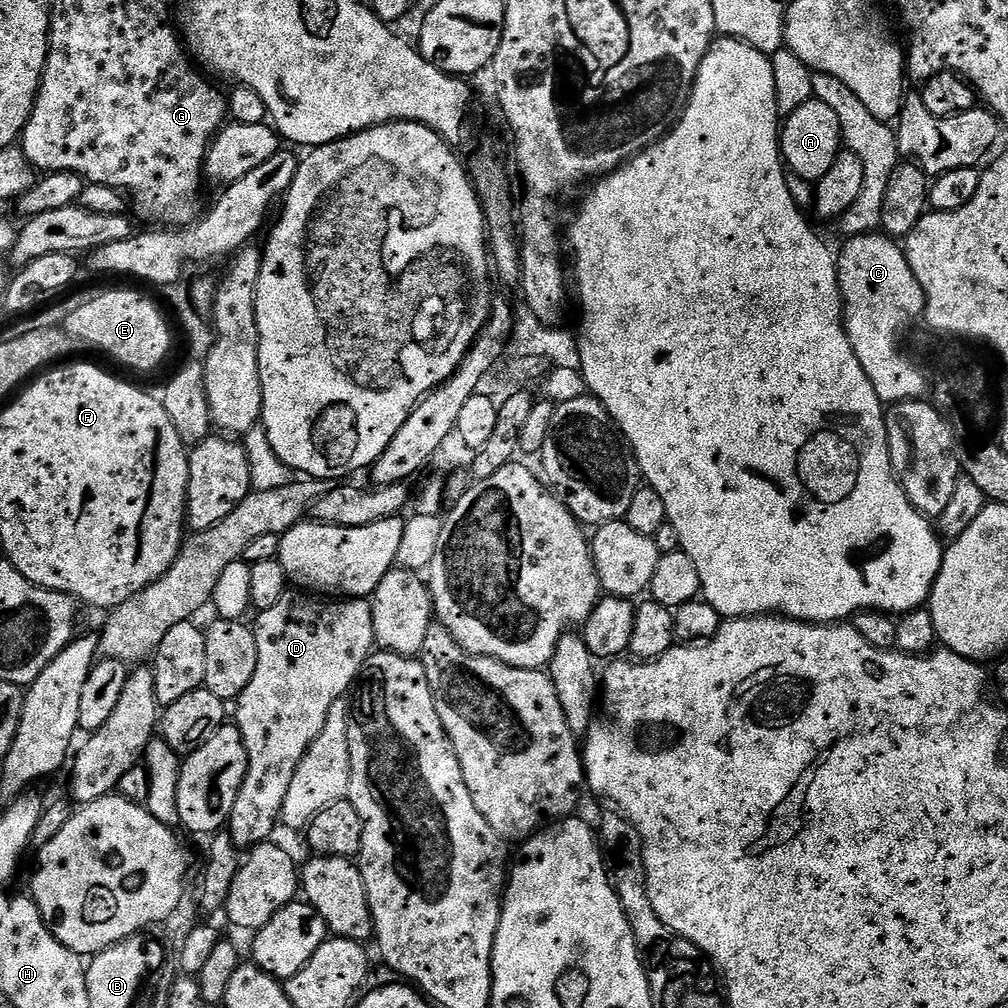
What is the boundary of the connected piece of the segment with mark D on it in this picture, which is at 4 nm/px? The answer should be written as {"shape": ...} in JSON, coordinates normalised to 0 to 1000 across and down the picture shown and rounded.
{"shape":[[[294,585],[283,589],[276,601],[268,601],[268,605],[253,612],[256,661],[252,665],[248,681],[240,685],[238,693],[232,698],[232,702],[235,702],[232,717],[246,744],[246,767],[224,818],[226,828],[239,843],[249,842],[271,832],[270,824],[274,817],[276,821],[279,816],[284,788],[288,788],[288,778],[292,776],[292,768],[300,752],[315,728],[319,728],[327,704],[340,695],[337,693],[344,688],[345,682],[348,679],[350,682],[356,676],[357,667],[371,646],[373,630],[368,598],[361,593],[337,593],[332,596],[334,599],[324,599],[323,596],[325,595]]]}

